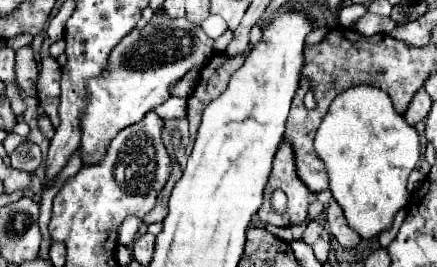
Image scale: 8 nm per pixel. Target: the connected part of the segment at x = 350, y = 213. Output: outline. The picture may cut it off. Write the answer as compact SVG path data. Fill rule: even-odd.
M360 84L336 96L316 132L314 146L326 164L330 190L348 226L366 240L390 230L396 212L408 204L406 180L420 160L420 136L392 108L386 92Z

